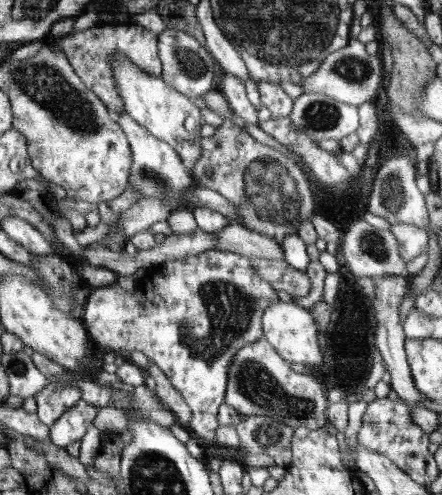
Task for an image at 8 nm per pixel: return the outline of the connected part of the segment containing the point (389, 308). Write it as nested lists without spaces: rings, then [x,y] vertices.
[[[390,276],[379,277],[375,279],[375,294],[374,294],[374,310],[376,312],[377,327],[375,333],[375,348],[377,354],[380,355],[385,364],[387,379],[399,398],[402,398],[402,403],[408,406],[410,416],[413,415],[413,410],[422,408],[426,397],[420,393],[420,389],[414,383],[412,371],[407,361],[405,353],[405,333],[403,324],[400,321],[400,304],[408,295],[410,278],[406,276]]]

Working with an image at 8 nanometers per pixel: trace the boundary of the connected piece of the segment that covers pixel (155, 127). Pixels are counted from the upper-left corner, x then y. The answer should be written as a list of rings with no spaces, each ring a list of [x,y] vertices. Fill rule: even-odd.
[[[121,55],[110,56],[114,76],[117,78],[117,90],[125,101],[125,111],[137,124],[146,128],[154,137],[166,141],[190,167],[202,156],[201,125],[202,118],[198,106],[184,94],[177,92],[160,76],[150,76],[137,68],[129,58]]]

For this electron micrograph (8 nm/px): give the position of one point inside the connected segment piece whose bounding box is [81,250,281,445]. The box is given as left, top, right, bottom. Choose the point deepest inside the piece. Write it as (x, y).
(190, 316)

